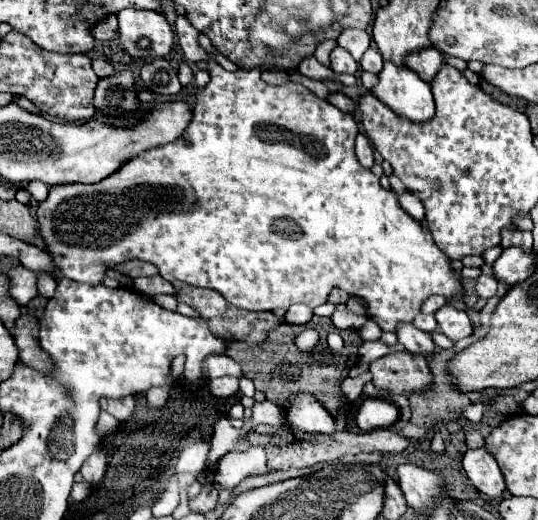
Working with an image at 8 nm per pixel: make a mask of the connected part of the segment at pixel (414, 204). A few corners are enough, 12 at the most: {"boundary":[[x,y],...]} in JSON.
{"boundary":[[409,191],[399,195],[399,203],[413,219],[423,221],[425,209]]}

